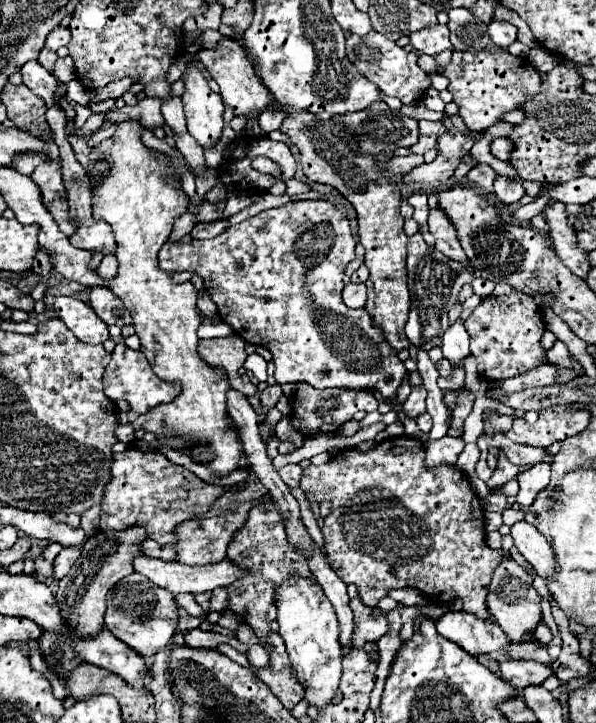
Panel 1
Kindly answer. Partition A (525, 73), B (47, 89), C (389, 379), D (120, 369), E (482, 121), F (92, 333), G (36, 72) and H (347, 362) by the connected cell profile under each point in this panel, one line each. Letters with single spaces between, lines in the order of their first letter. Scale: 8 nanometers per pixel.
A E
B G
C H
D
F

